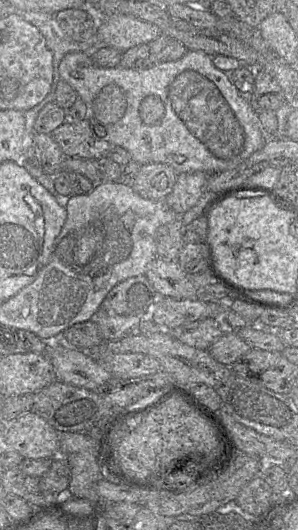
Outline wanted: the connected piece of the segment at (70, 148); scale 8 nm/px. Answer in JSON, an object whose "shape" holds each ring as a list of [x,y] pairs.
{"shape":[[[67,120],[52,136],[66,157],[99,160],[111,149],[110,143],[95,134],[88,120]]]}

